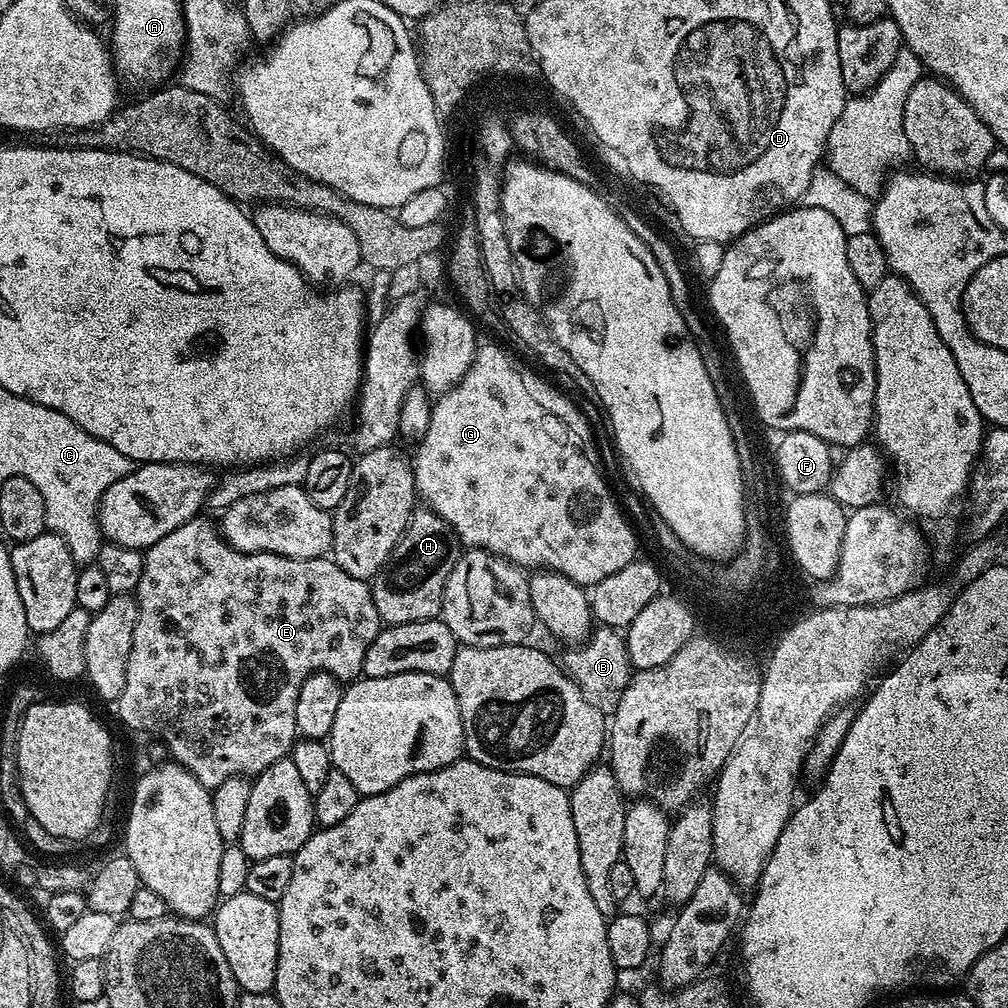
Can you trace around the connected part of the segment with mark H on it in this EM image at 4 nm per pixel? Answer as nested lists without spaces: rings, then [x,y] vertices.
[[[427,506],[417,507],[416,511],[412,513],[398,546],[394,546],[390,558],[384,563],[380,573],[373,576],[370,581],[374,606],[378,606],[381,621],[385,625],[391,626],[437,619],[444,597],[446,578],[450,578],[450,570],[454,570],[461,551],[462,545],[456,539],[456,531],[444,519]]]

